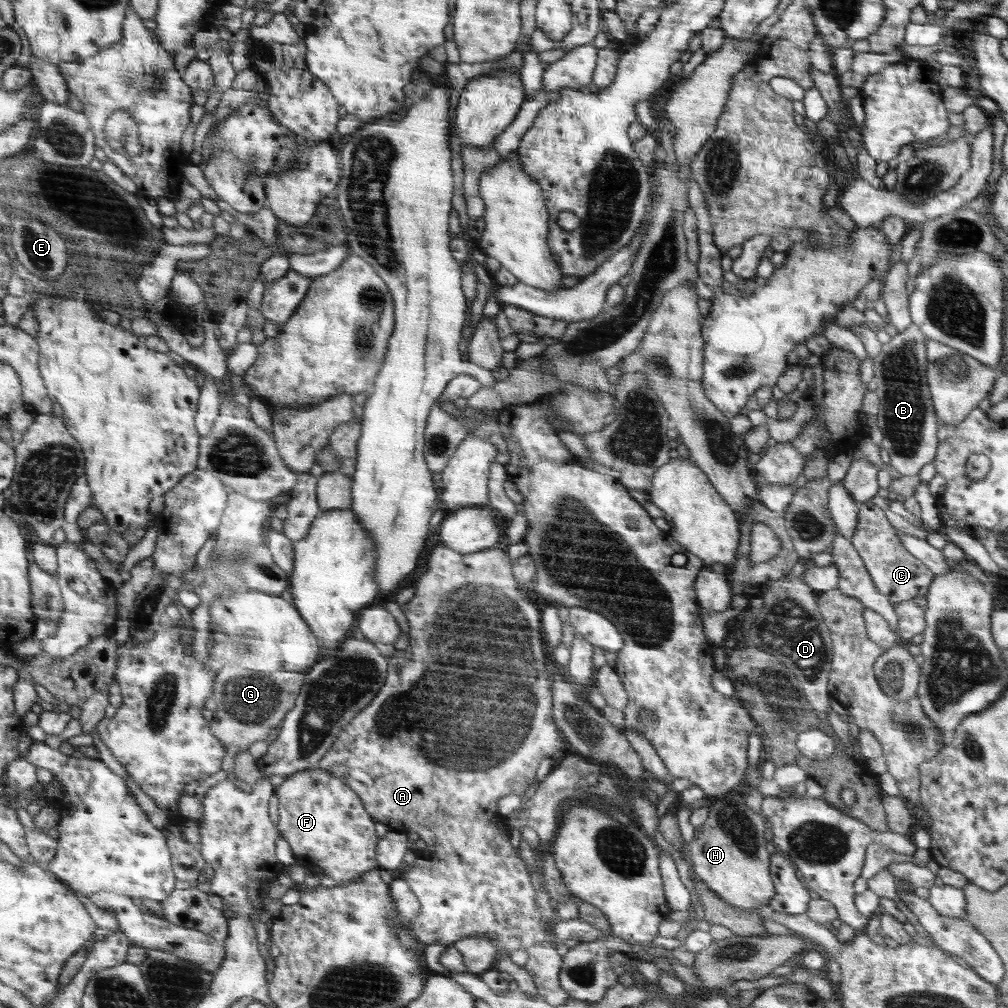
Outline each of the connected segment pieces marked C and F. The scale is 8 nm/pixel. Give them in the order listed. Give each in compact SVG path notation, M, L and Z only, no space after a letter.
M868 500L859 504L858 517L851 544L863 560L875 587L890 599L894 608L899 602L913 600L916 596L925 597L935 574L921 560L912 556L904 544L900 544L900 538L886 520L884 512Z
M318 767L300 770L285 776L284 782L276 787L276 794L279 800L277 828L290 844L297 864L303 865L312 874L326 874L338 883L346 883L376 869L379 863L376 862L376 844L379 842L374 832L374 820L370 818L359 795L344 780Z

